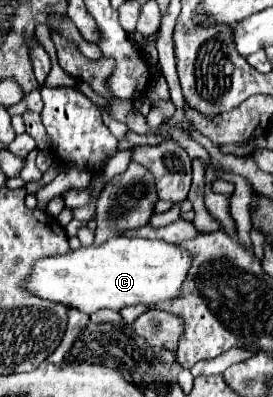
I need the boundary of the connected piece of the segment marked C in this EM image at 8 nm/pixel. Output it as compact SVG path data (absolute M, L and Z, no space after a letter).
M119 236L101 246L81 246L67 256L51 256L35 262L25 288L39 298L61 302L87 314L99 308L119 310L133 304L153 306L181 296L191 262L193 256L177 244Z

